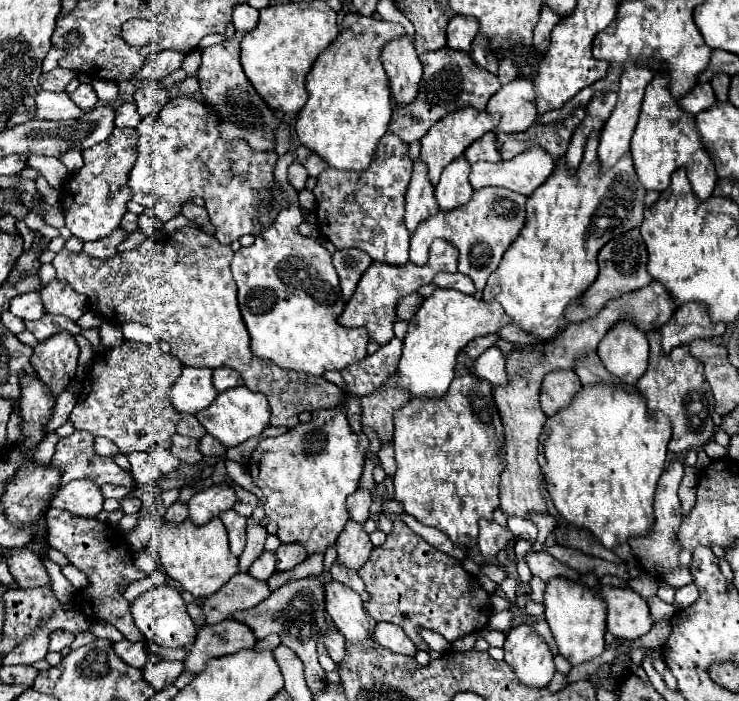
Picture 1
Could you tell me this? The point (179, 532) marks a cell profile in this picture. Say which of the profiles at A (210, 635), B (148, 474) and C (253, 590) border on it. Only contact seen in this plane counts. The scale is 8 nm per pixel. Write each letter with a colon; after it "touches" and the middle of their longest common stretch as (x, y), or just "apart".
A: apart
B: apart
C: touches (222, 586)

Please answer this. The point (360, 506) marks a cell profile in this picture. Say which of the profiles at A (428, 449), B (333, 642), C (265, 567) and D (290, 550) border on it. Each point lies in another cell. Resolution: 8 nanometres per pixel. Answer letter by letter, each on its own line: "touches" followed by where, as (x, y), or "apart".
A: apart
B: apart
C: apart
D: apart

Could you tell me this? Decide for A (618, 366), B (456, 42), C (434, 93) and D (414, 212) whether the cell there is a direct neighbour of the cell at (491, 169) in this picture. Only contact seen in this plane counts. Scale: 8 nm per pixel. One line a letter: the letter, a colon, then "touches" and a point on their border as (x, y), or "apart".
A: apart
B: apart
C: apart
D: apart

